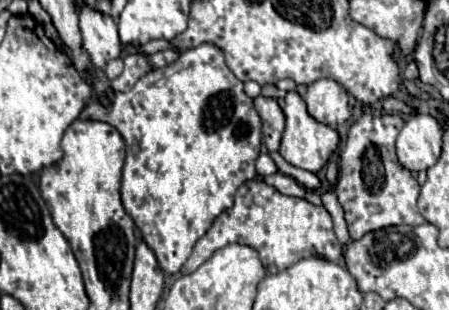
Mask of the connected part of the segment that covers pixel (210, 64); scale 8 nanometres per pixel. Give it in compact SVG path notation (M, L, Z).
M209 43L181 53L179 59L167 67L149 71L135 83L131 91L113 93L109 105L103 105L95 93L79 117L85 121L109 123L125 139L127 159L123 165L121 201L125 211L133 217L135 225L143 233L143 241L153 249L161 269L169 275L177 273L185 265L195 243L207 233L215 217L233 207L235 191L249 179L267 179L267 183L271 183L283 195L301 197L313 205L321 205L319 191L305 189L289 175L257 175L255 161L261 149L261 117L253 107L253 99L245 95L243 83L225 65L223 53Z

